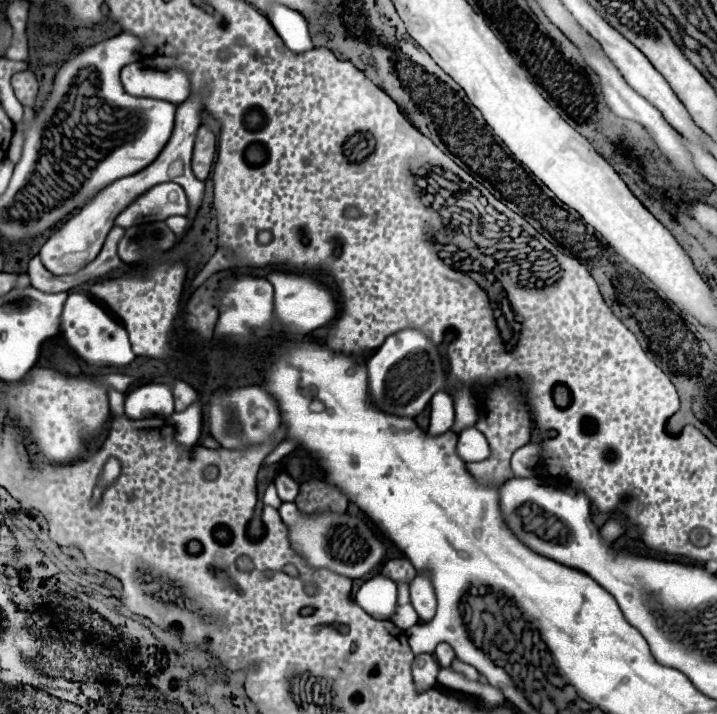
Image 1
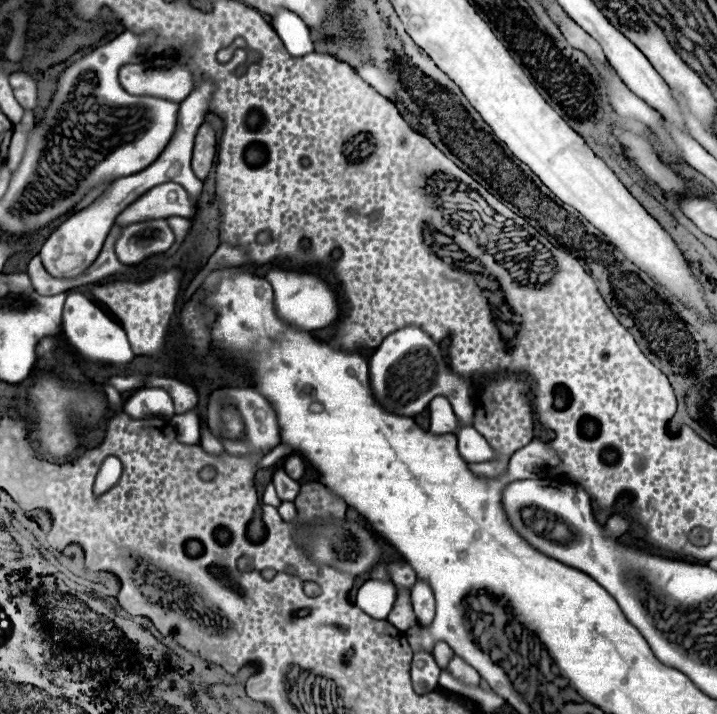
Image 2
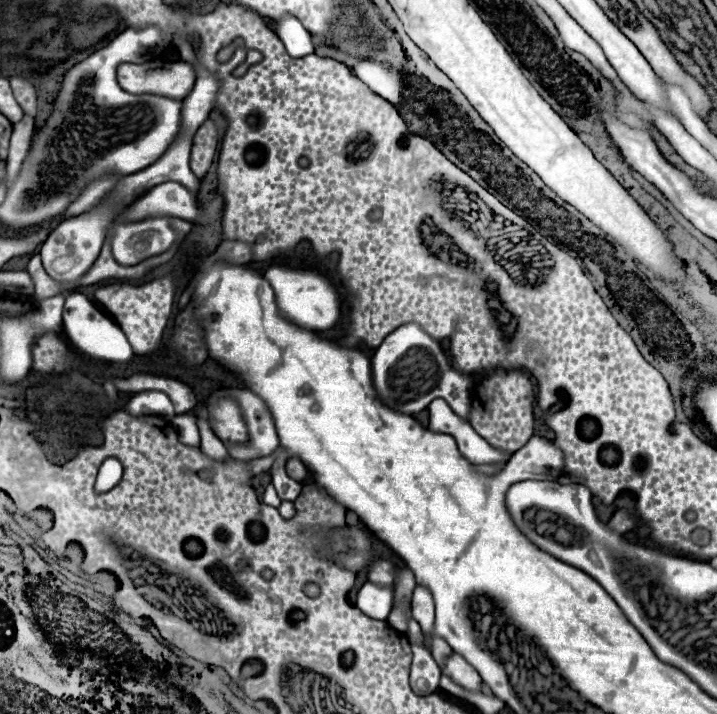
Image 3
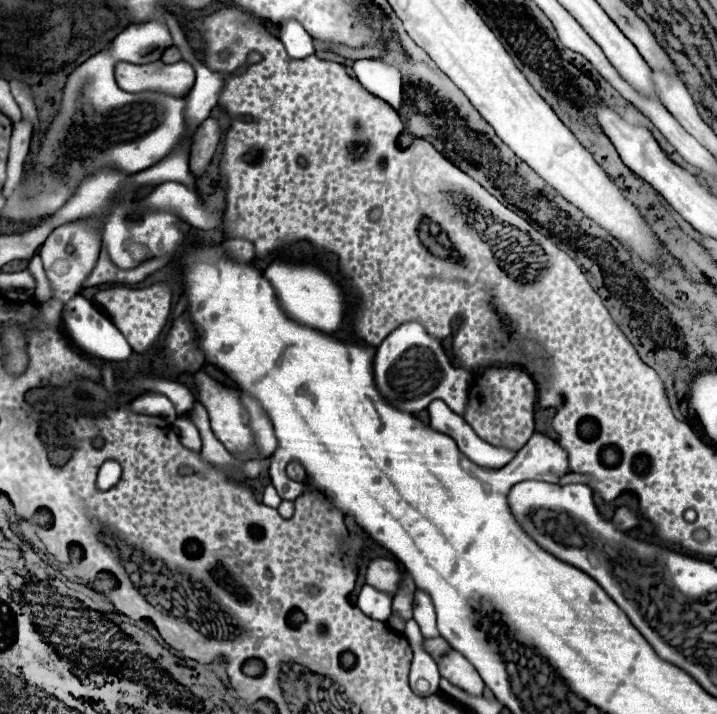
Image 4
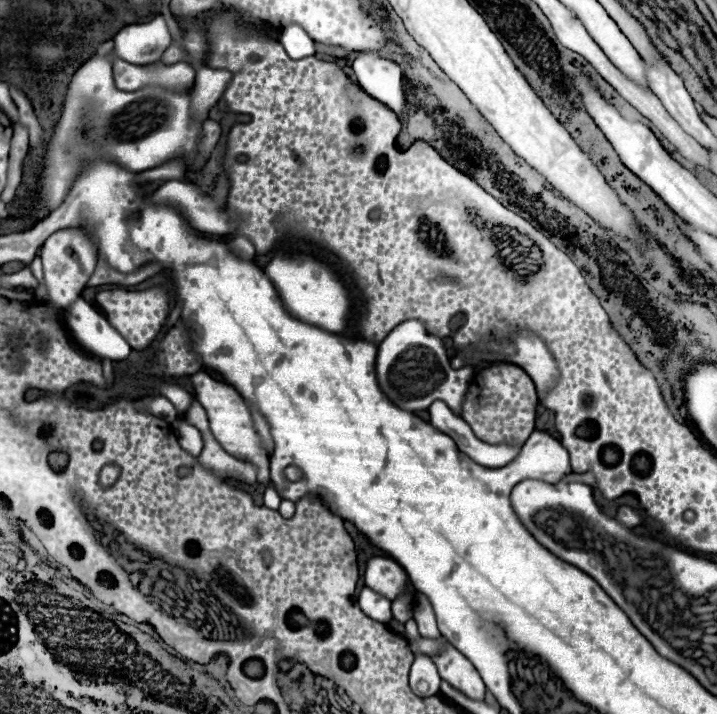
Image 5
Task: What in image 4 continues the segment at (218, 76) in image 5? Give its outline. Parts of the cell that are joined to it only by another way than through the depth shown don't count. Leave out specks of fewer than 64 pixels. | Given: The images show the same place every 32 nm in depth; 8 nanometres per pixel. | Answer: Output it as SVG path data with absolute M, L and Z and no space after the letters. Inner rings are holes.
M200 62L194 64L194 68L196 68L196 82L188 92L188 110L186 110L190 126L202 124L210 116L212 108L218 104L218 96L226 82L226 76L222 72L208 70Z

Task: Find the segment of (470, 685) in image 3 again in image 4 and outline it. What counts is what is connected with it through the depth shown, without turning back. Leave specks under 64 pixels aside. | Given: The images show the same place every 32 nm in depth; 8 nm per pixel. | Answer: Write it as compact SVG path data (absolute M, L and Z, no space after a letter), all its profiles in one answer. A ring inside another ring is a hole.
M450 648L442 658L436 660L442 678L450 680L454 686L462 688L464 692L472 696L482 696L484 692L484 682L476 668L454 648Z

